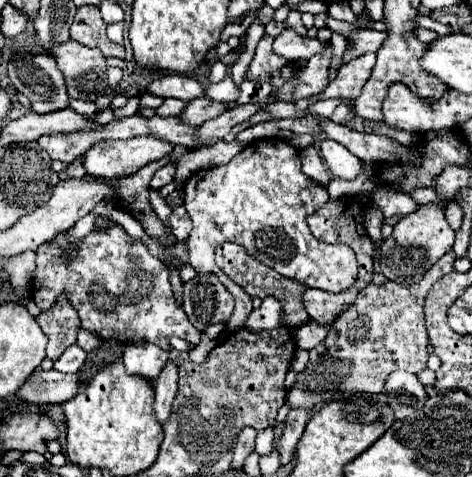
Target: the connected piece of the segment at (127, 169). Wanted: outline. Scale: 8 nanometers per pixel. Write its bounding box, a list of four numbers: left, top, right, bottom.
[84,136,174,178]

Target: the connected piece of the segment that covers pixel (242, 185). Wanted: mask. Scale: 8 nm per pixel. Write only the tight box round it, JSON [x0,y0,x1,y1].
[184,138,358,332]

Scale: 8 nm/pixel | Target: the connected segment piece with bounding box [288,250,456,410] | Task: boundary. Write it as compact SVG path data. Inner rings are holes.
M444 254L420 282L404 286L386 282L382 286L368 284L356 296L356 302L332 324L324 342L310 350L308 366L294 388L288 392L292 408L314 408L340 400L348 392L382 392L382 386L394 370L420 374L428 362L428 334L424 326L424 298L442 276L454 272L456 254Z

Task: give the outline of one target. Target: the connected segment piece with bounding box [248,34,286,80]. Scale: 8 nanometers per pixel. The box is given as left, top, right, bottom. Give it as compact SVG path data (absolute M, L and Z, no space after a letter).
M264 34L264 38L258 42L254 60L250 62L250 68L248 68L248 78L250 80L270 80L272 72L280 70L286 64L284 58L278 58L274 54L272 42L274 42L274 38L268 36L268 34Z

